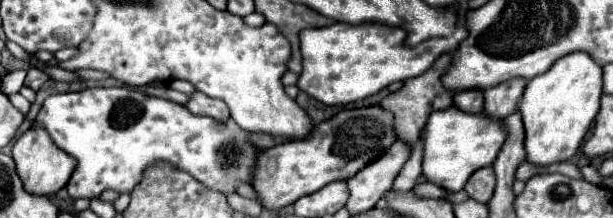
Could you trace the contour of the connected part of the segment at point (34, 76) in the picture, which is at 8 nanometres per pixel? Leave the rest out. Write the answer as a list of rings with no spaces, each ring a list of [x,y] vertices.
[[[31,67],[29,73],[27,73],[27,79],[25,79],[25,85],[37,91],[37,89],[39,89],[45,81],[49,81],[49,79],[51,79],[51,77],[49,77],[45,71],[41,71],[41,69],[37,69],[37,67]]]

